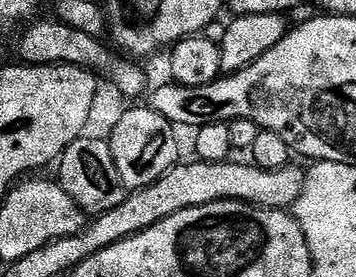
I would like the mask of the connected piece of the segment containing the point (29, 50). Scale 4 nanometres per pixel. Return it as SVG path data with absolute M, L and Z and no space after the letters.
M31 20L22 27L23 35L19 38L20 63L29 66L57 66L66 64L68 66L81 66L84 70L94 72L96 75L108 78L115 82L115 86L127 98L142 99L148 93L147 74L142 70L138 61L127 56L114 58L102 45L100 39L93 36L85 36L85 32L77 32L77 28L69 28L69 24L58 20L51 22L39 22Z

